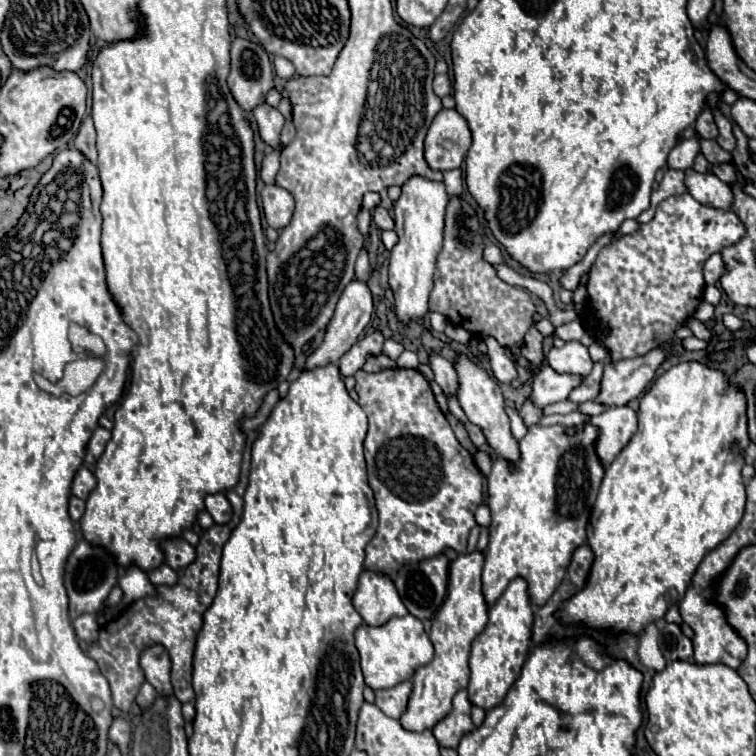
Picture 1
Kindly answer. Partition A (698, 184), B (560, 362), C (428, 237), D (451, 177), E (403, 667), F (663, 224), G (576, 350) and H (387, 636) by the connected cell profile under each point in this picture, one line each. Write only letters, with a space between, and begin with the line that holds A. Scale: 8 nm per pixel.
A
B G
C
D
E H
F

